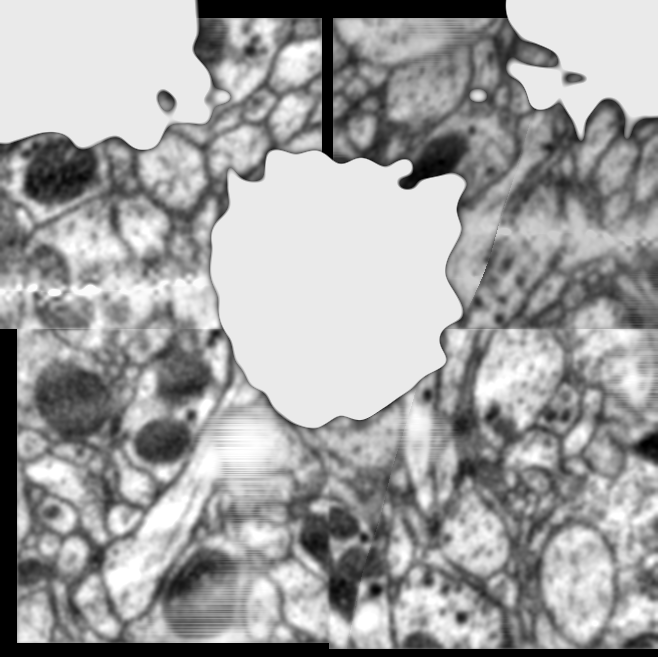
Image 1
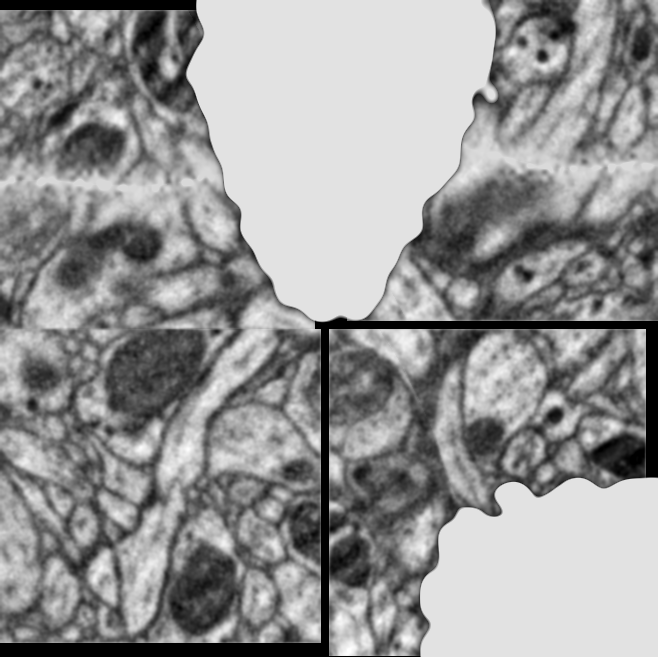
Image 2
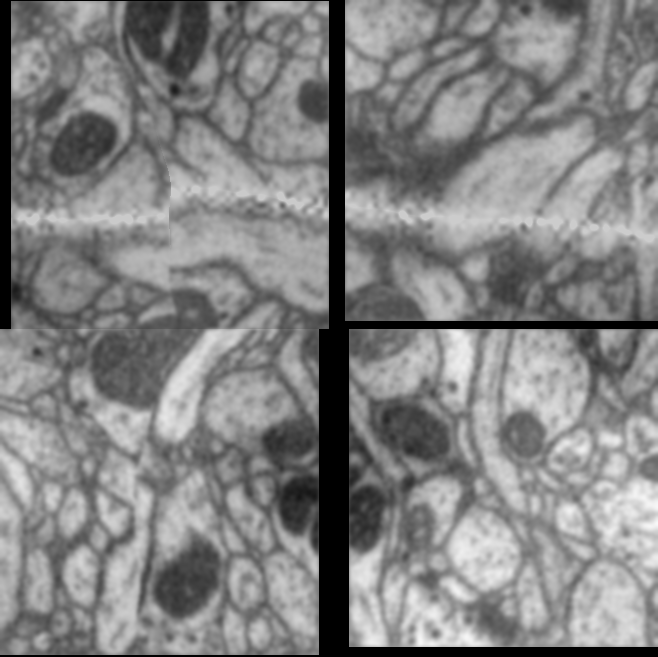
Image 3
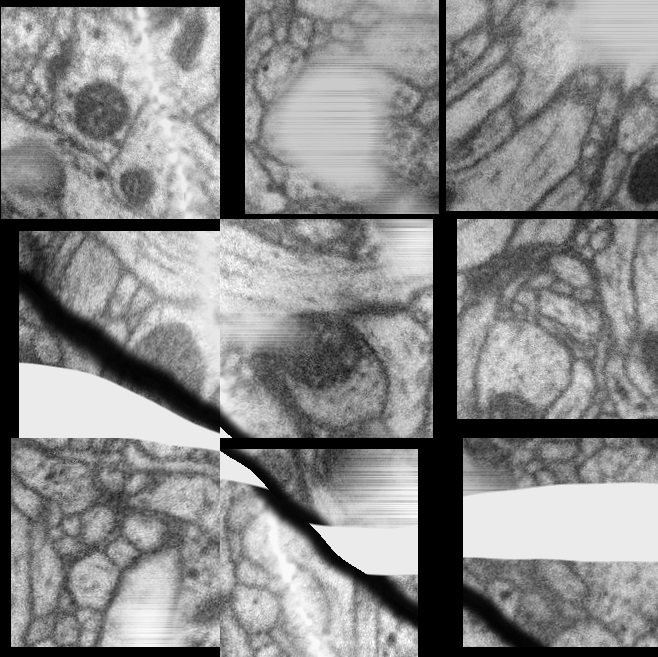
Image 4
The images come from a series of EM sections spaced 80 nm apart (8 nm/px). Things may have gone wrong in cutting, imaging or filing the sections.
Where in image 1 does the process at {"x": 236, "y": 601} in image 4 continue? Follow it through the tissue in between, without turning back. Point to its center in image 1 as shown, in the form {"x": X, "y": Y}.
{"x": 264, "y": 609}

